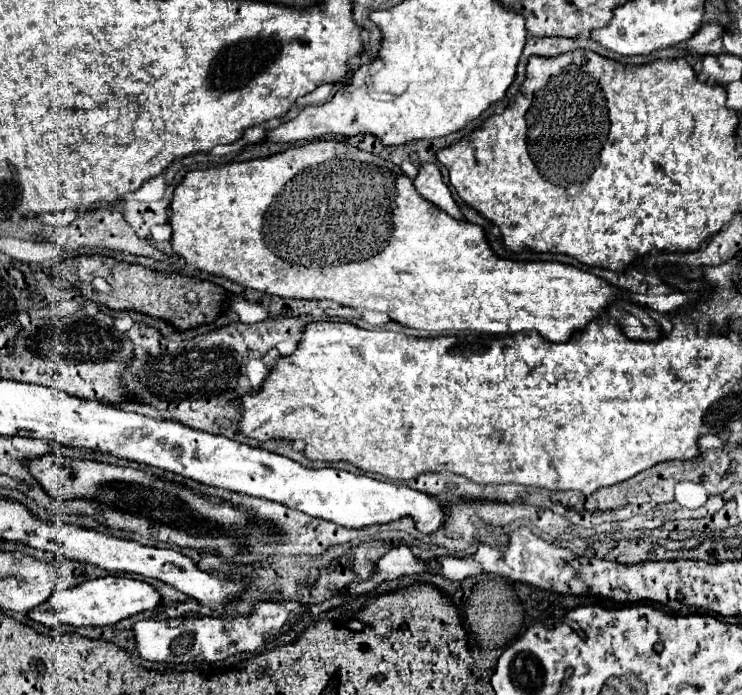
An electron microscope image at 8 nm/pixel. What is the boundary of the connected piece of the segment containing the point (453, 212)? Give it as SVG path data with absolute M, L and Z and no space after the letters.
M426 162L426 164L420 166L418 176L414 178L414 188L416 188L416 192L418 192L424 200L436 204L440 210L444 210L444 212L450 214L452 218L462 220L460 208L458 208L458 204L454 202L454 198L452 198L448 186L444 184L442 174L440 174L440 170L438 170L436 164Z

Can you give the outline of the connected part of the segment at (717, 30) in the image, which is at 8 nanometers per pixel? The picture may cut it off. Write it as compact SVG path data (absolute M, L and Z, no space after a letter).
M706 24L696 32L692 38L688 38L682 48L686 54L692 56L706 56L706 54L722 54L722 34L724 28L718 24Z

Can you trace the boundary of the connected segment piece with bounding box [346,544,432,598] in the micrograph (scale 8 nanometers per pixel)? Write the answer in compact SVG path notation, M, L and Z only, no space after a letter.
M404 544L392 548L384 558L380 558L374 576L368 582L360 582L360 584L352 584L350 592L346 596L360 596L360 594L368 594L372 590L376 590L384 580L398 580L402 576L414 576L414 574L422 574L422 572L432 572L428 568L426 562L418 560L412 550Z

